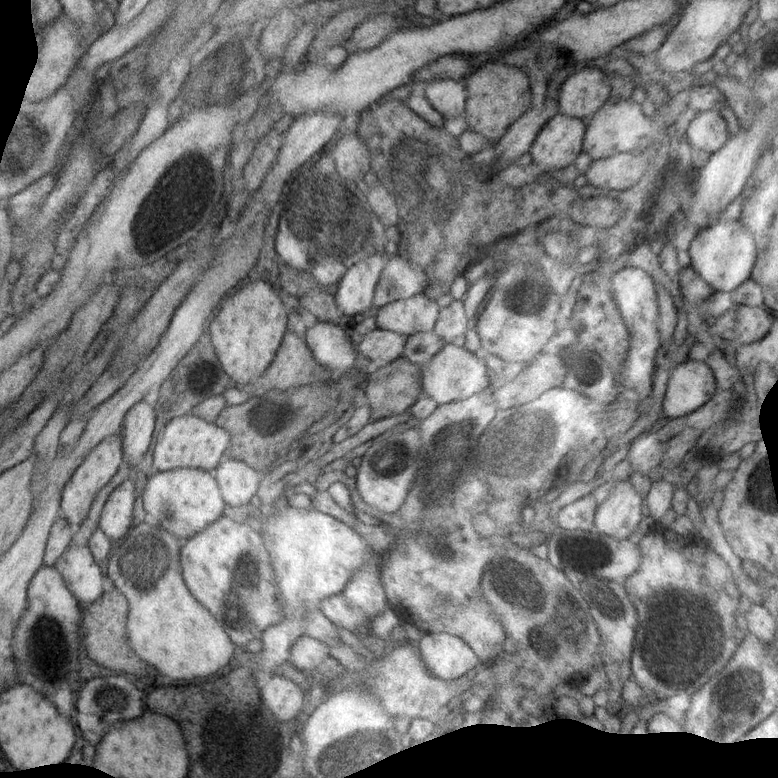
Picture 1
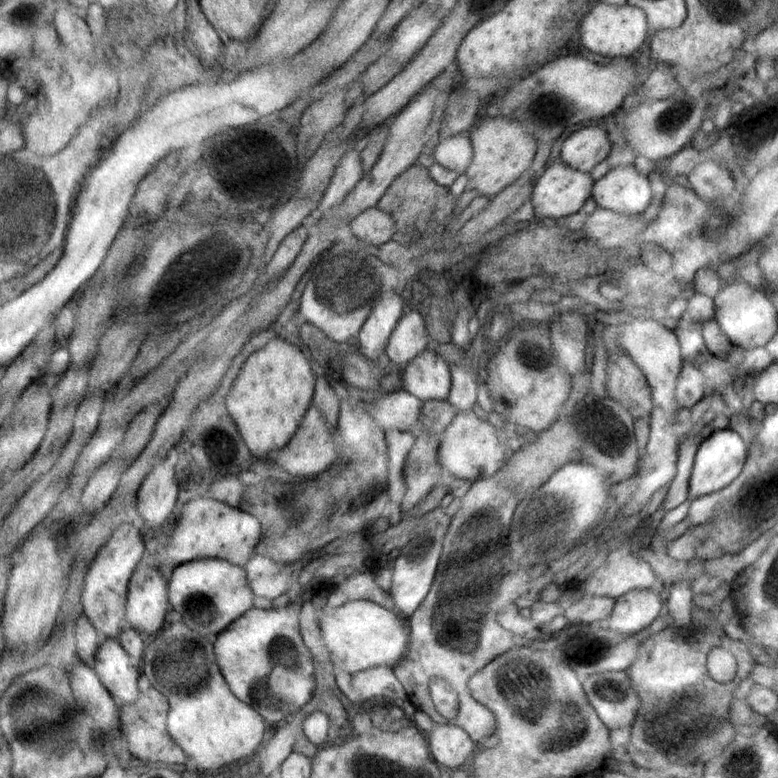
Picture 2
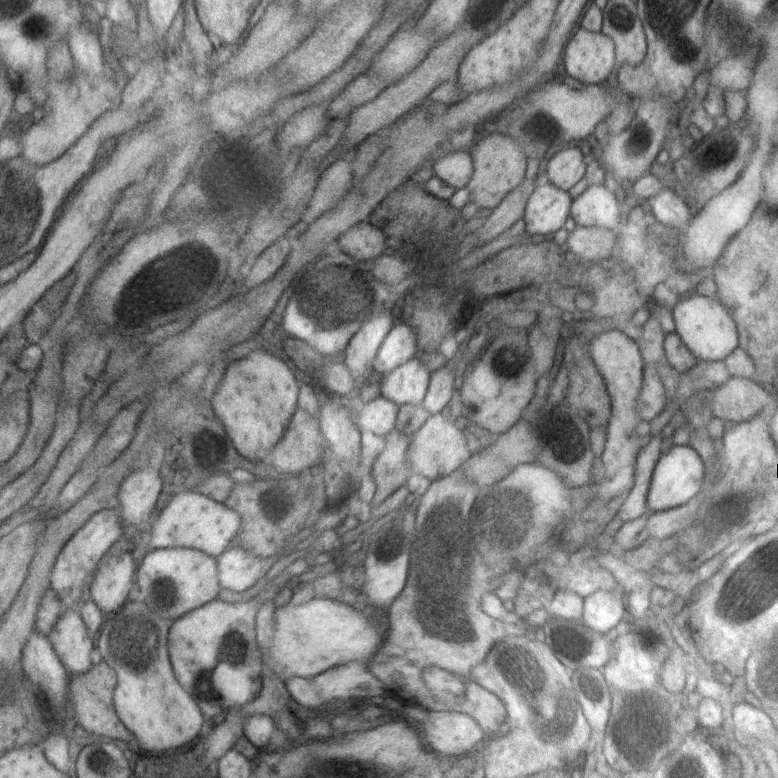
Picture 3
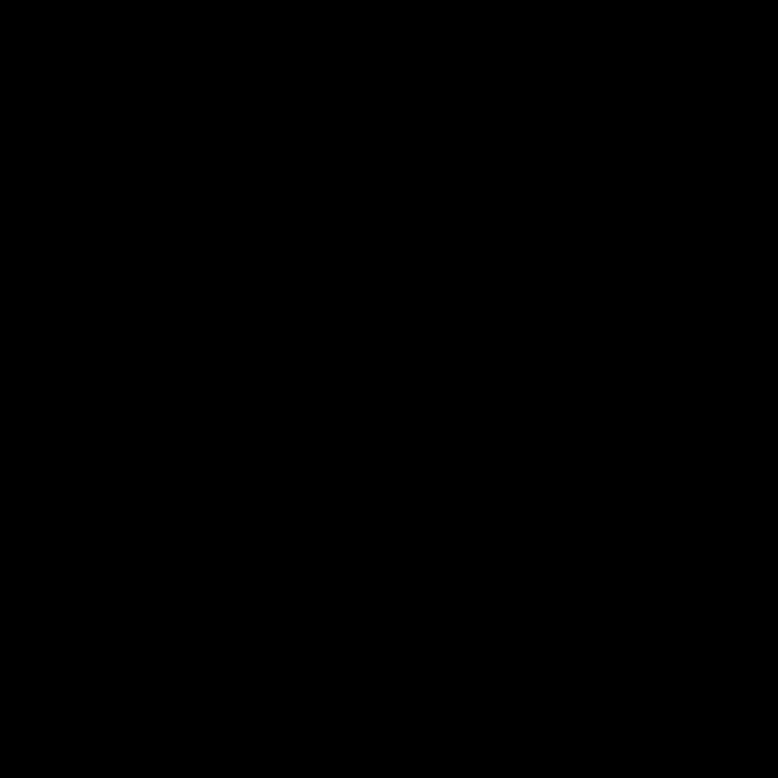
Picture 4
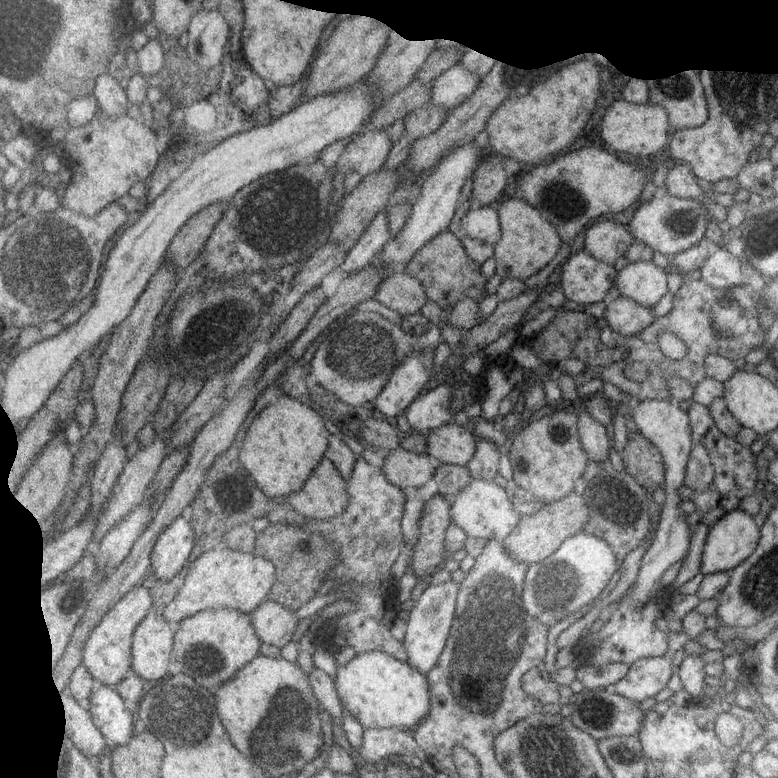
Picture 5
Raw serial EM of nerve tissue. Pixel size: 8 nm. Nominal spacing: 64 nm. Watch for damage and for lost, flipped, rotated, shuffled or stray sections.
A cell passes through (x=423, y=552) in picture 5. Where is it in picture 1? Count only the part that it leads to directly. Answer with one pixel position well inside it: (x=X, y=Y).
(x=394, y=388)

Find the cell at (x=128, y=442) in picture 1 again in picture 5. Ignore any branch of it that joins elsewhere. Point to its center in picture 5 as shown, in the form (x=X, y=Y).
(x=174, y=545)

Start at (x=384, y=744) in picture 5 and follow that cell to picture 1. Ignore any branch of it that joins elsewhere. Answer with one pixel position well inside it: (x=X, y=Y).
(x=366, y=590)

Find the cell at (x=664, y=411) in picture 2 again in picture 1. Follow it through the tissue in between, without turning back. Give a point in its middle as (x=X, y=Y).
(x=638, y=298)

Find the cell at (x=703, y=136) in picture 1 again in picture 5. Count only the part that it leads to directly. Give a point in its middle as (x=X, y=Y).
(x=723, y=271)

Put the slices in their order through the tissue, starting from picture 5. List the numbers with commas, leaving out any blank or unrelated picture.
5, 2, 3, 1

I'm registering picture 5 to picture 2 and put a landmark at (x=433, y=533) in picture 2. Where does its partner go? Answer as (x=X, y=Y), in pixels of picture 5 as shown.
(x=447, y=586)

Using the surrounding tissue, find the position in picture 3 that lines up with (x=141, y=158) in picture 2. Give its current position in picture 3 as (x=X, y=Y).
(x=132, y=167)

